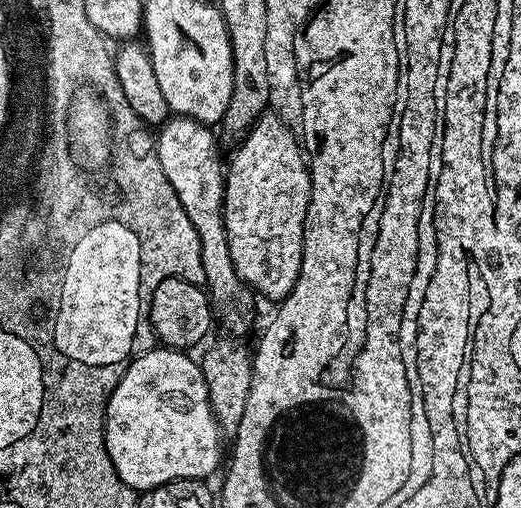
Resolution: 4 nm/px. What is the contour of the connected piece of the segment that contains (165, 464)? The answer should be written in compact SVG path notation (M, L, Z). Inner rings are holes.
M154 347L148 353L134 357L105 404L104 422L107 455L111 455L119 479L134 491L154 489L184 477L209 479L221 459L223 436L209 402L203 371L188 352L180 349Z

